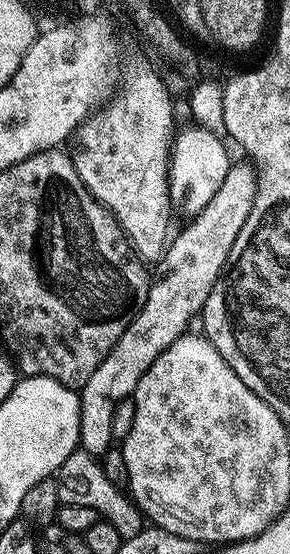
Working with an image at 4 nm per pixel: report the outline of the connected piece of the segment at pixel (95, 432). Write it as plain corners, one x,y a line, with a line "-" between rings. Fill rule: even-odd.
231,163
228,174
216,191
212,200
204,206
198,216
189,221
187,228
178,237
169,241
168,247
160,261
160,267
166,273
150,285
150,293
144,306
132,318
128,330
120,334
116,346
96,366
96,374
88,378
88,382
80,389
79,402
80,447
88,454
101,458
115,443
112,434
112,418
114,409
121,400
133,397
140,378
176,342
187,335
190,323
195,323
201,313
204,302
208,302
208,294
212,294
212,286
216,286
222,269
226,267
226,259
232,250
232,242
236,242
236,234
240,234
240,226
248,222
248,214
252,210
252,202
258,189
258,173
255,165

